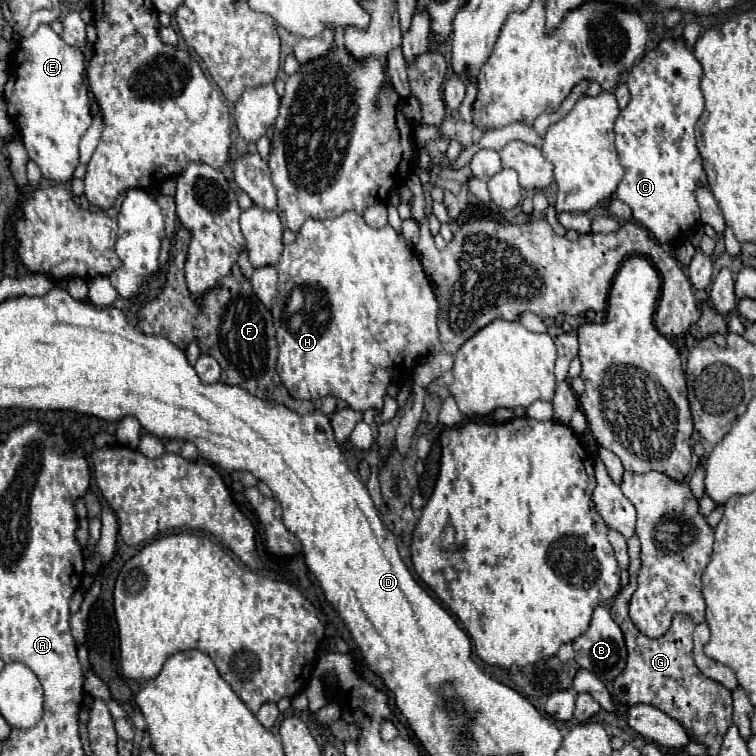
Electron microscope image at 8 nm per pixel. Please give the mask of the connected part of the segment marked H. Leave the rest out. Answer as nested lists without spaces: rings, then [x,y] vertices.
[[[345,211],[341,217],[335,217],[335,219],[323,219],[323,221],[307,219],[301,227],[301,233],[297,233],[295,243],[285,245],[283,255],[281,255],[275,269],[279,273],[279,283],[277,283],[277,297],[273,299],[271,313],[273,313],[273,321],[275,321],[275,329],[277,329],[277,341],[279,341],[277,371],[279,371],[281,381],[289,389],[289,395],[295,397],[295,399],[319,399],[319,397],[333,395],[333,397],[343,399],[355,411],[365,411],[365,409],[371,409],[371,407],[381,409],[385,389],[387,389],[389,381],[397,379],[401,375],[403,377],[409,375],[415,369],[417,361],[421,357],[429,355],[429,351],[433,351],[433,347],[439,341],[439,331],[437,331],[439,301],[437,301],[437,297],[433,293],[433,287],[431,287],[423,267],[421,267],[419,257],[407,245],[403,235],[395,233],[391,225],[387,225],[383,229],[373,229],[355,211]]]

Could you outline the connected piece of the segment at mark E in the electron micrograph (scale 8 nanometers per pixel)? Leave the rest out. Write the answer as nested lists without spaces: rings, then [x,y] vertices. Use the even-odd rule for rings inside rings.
[[[41,25],[31,37],[21,41],[21,49],[9,65],[3,97],[29,157],[41,167],[43,177],[57,183],[71,181],[79,165],[79,139],[93,121],[83,51],[67,45],[49,25]]]

